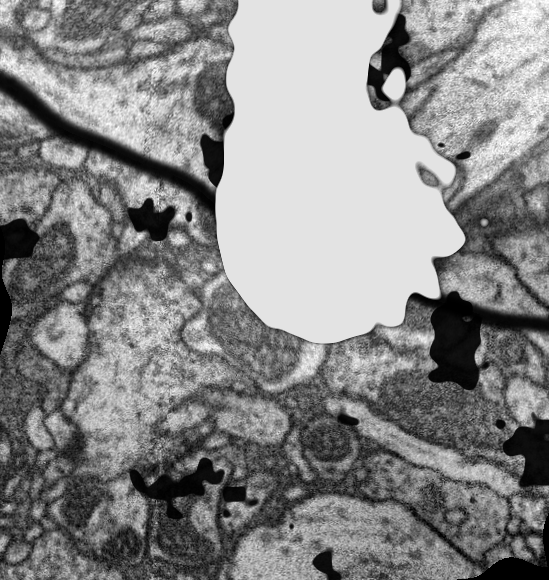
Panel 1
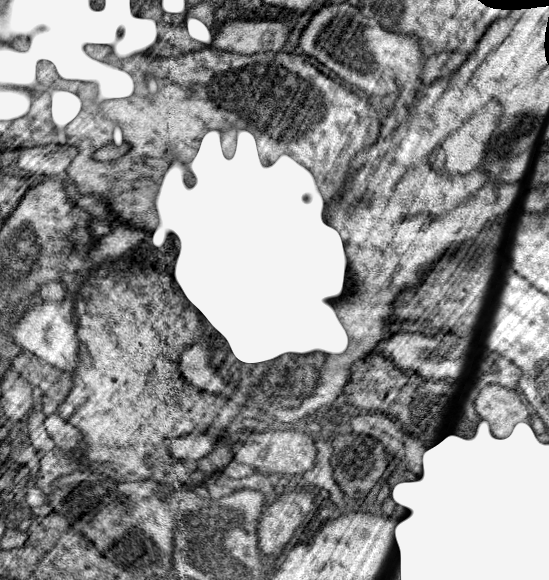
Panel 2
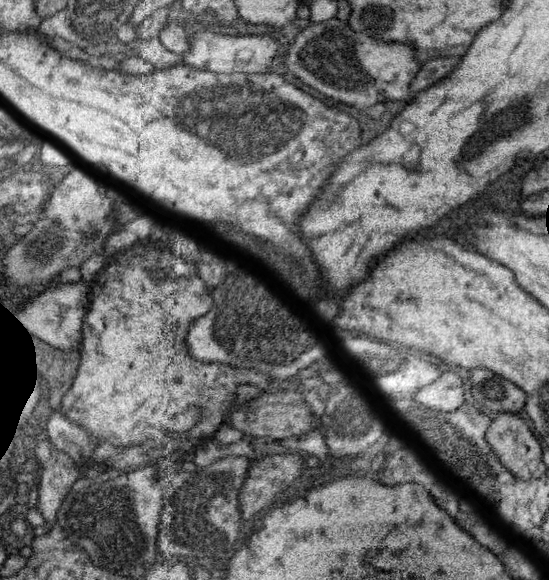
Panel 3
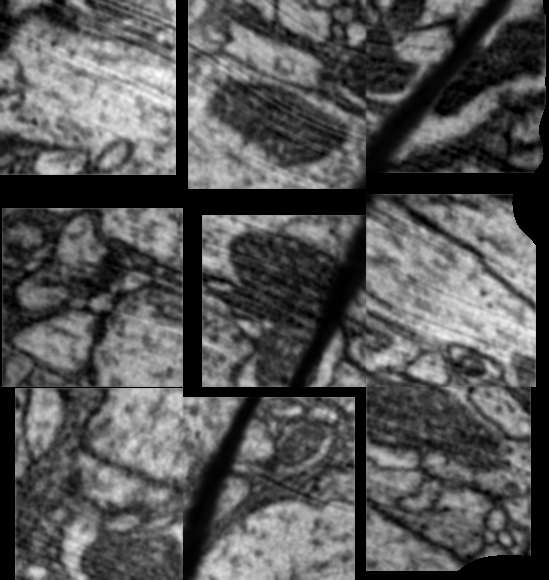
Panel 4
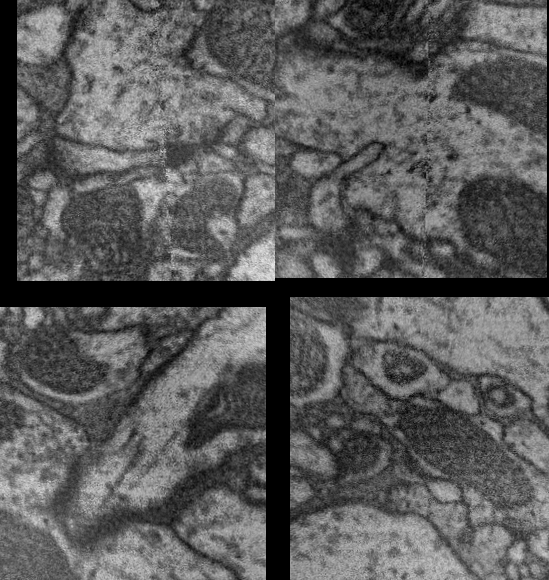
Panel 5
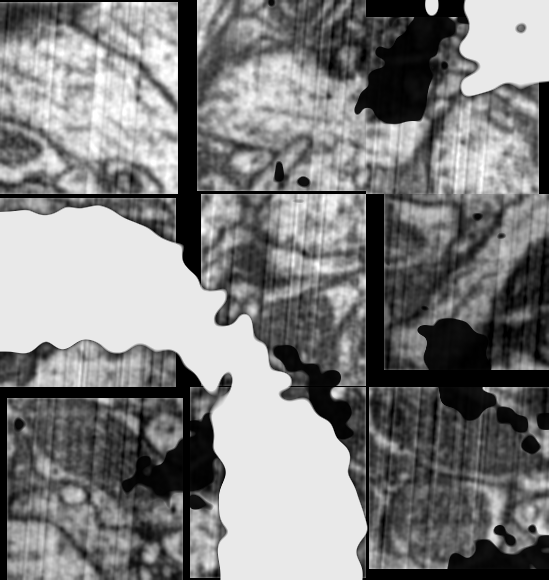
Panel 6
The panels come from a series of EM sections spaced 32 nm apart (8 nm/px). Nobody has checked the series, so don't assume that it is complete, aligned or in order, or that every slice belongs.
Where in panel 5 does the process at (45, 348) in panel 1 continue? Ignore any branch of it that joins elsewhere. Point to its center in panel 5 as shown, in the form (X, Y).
(37, 38)

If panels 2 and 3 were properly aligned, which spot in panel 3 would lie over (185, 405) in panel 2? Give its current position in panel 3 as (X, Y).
(184, 379)

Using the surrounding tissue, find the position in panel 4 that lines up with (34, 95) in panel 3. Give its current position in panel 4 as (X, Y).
(56, 69)

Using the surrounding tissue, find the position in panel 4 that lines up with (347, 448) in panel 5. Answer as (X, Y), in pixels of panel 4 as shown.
(295, 438)

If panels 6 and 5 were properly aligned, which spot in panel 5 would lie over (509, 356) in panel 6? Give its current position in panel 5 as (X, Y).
(208, 488)

